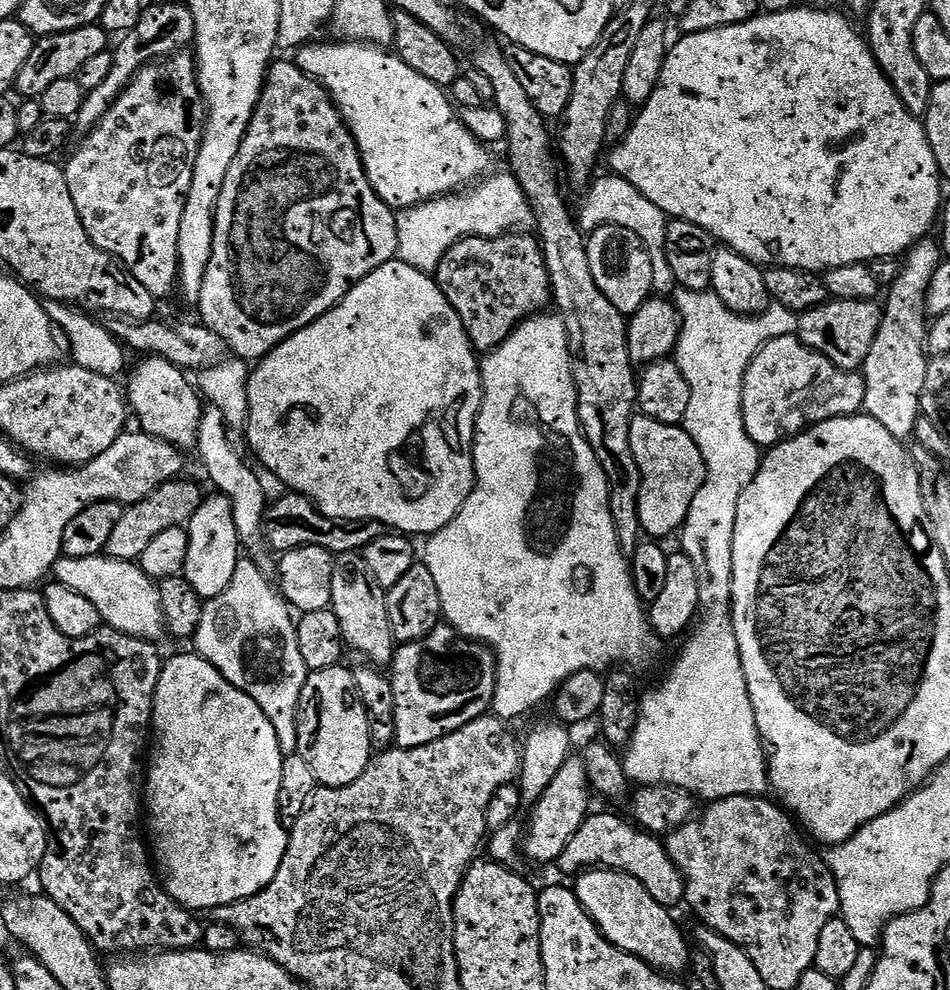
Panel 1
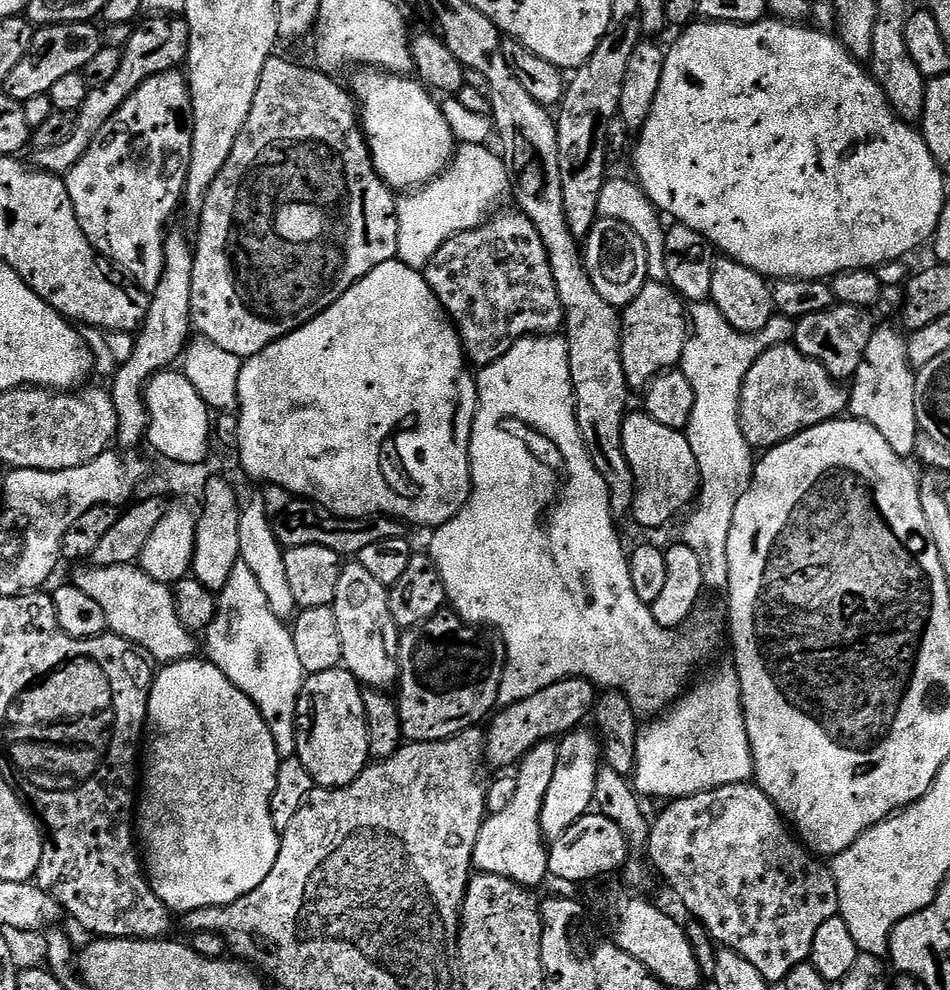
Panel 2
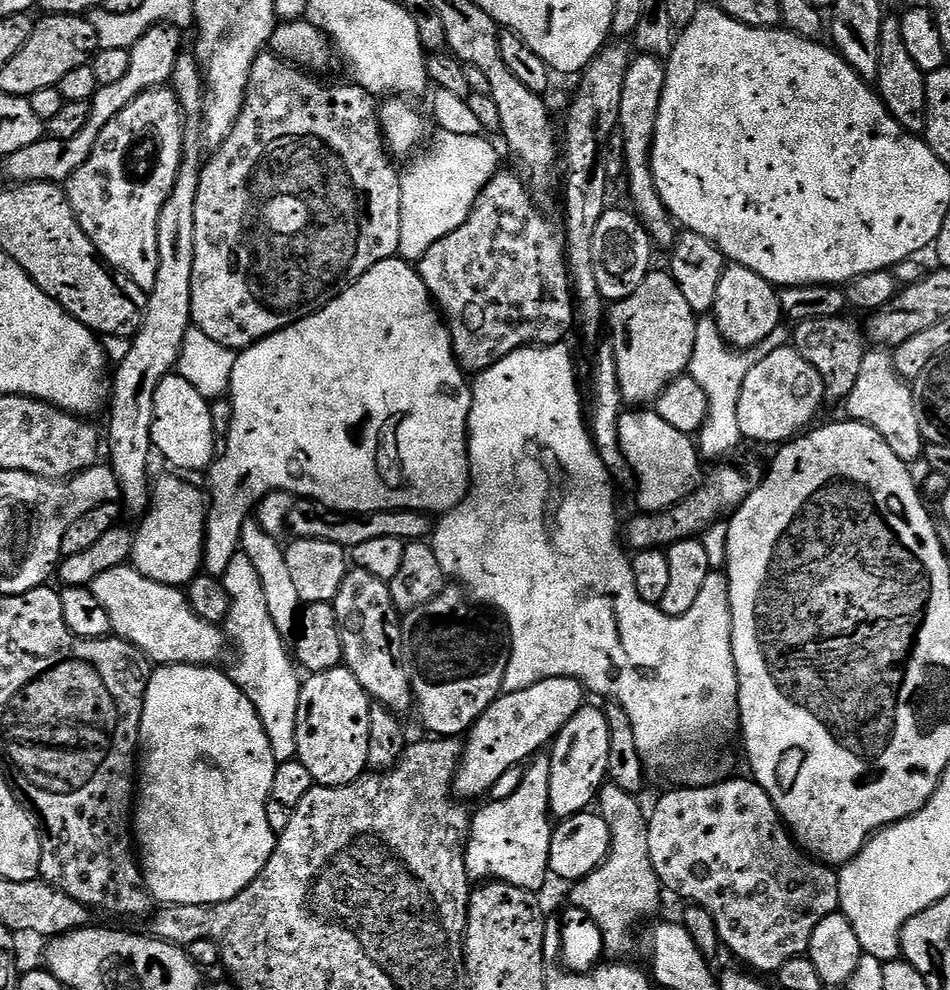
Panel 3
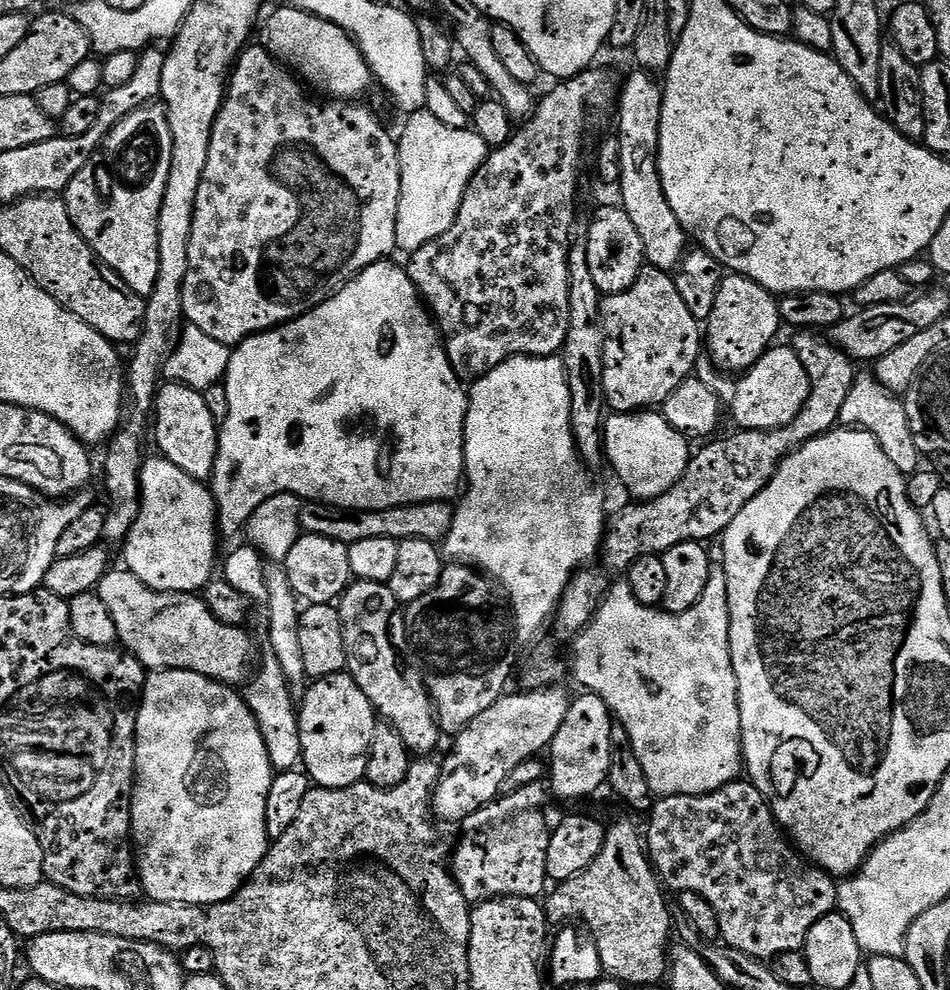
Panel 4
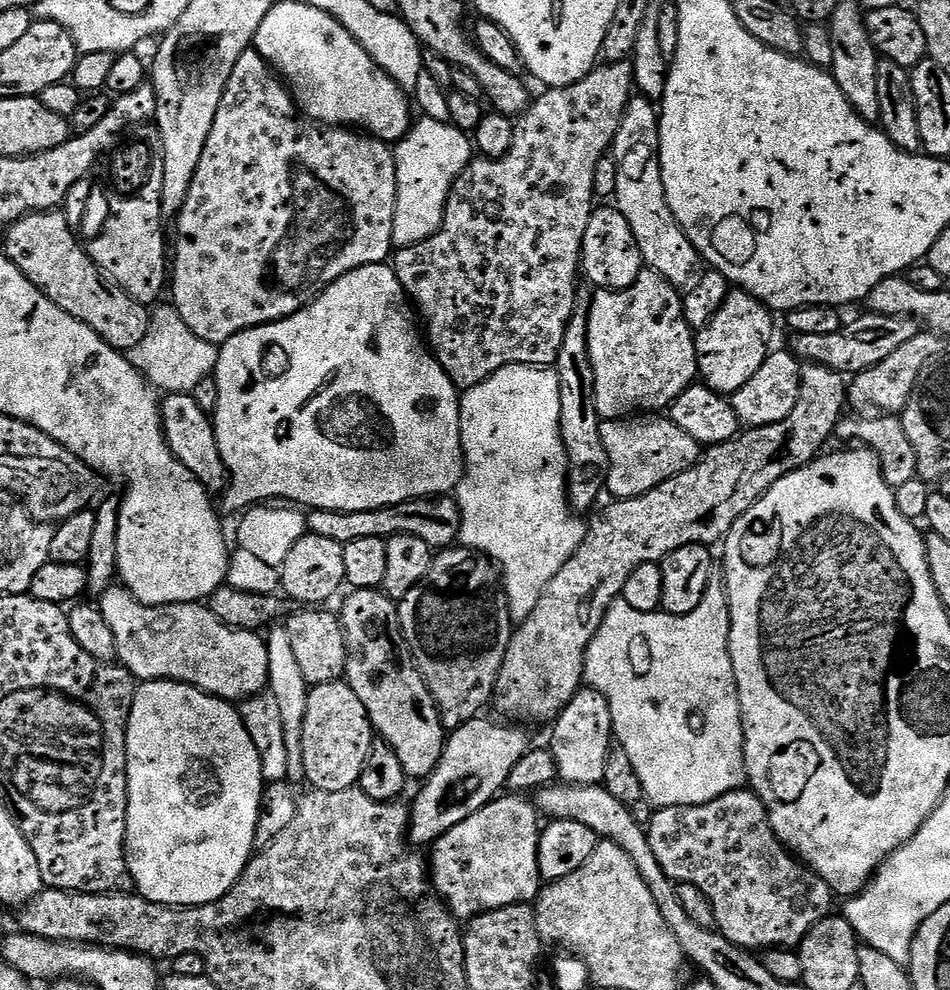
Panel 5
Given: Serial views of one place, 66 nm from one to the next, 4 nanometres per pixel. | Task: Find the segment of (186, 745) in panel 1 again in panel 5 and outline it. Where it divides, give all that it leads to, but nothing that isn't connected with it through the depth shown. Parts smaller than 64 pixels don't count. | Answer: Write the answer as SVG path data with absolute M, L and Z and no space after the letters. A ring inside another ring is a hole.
M146 680L137 687L132 703L132 713L128 719L128 842L126 855L128 869L132 875L135 891L155 904L169 904L175 908L202 906L218 902L240 880L240 875L257 851L256 831L260 808L264 805L266 781L262 768L260 751L256 742L244 725L240 709L235 703L221 696L212 696L193 684L183 684L179 680Z

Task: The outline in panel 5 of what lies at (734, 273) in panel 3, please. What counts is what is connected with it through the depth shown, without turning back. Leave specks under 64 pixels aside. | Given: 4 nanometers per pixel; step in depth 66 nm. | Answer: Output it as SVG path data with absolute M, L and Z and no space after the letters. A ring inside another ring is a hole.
M743 290L733 291L711 323L696 332L696 366L699 379L725 398L731 398L734 393L742 390L750 382L750 378L754 378L754 374L762 370L762 362L766 362L766 358L774 351L772 339L776 336L775 319L777 317L764 301L757 300Z

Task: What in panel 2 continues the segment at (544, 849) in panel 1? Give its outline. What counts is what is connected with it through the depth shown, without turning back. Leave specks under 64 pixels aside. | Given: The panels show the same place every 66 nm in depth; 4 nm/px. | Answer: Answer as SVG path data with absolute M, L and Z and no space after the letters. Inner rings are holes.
M581 726L564 733L556 746L558 766L554 766L554 778L546 790L540 815L540 825L549 841L566 834L566 830L570 830L578 818L587 816L596 799L597 772L602 766L602 744L595 731L587 732L586 729L587 727Z

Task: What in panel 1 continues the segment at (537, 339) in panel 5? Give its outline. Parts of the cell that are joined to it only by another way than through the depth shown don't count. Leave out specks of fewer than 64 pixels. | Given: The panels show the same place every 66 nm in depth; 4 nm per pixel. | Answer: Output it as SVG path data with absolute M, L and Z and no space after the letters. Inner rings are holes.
M505 234L503 236L468 236L459 240L442 258L434 273L436 284L446 294L450 306L462 318L462 326L477 353L487 354L497 348L505 338L524 320L543 313L552 300L552 287L548 281L548 271L544 252L540 249L539 239L529 234Z

